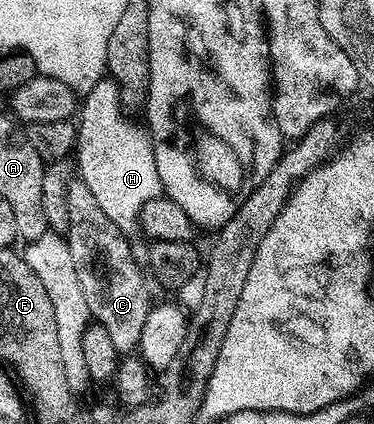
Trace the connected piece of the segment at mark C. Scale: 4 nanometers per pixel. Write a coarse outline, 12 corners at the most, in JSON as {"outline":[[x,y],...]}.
{"outline":[[68,186],[65,239],[92,321],[136,351],[151,301],[94,187]]}

